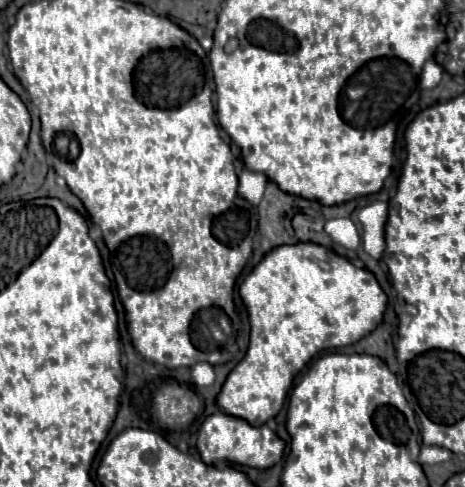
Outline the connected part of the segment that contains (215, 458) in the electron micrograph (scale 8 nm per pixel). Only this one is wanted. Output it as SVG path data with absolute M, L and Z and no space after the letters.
M216 412L210 414L200 432L198 432L198 442L196 448L200 452L200 458L206 464L240 464L240 466L254 466L254 468L270 468L274 466L286 448L286 442L278 438L274 430L270 430L266 424L262 426L250 426L246 420L230 416L226 412Z

